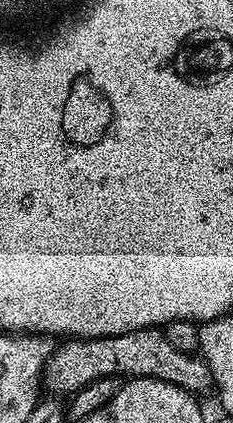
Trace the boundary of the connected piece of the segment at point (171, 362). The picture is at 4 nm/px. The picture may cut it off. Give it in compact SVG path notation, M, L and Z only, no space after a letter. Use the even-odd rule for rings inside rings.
M142 328L116 336L98 336L92 340L71 338L54 349L43 367L42 387L48 393L68 392L74 394L85 386L110 376L120 378L153 378L169 382L192 394L200 394L212 387L213 381L207 361L202 355L176 350L159 328Z

